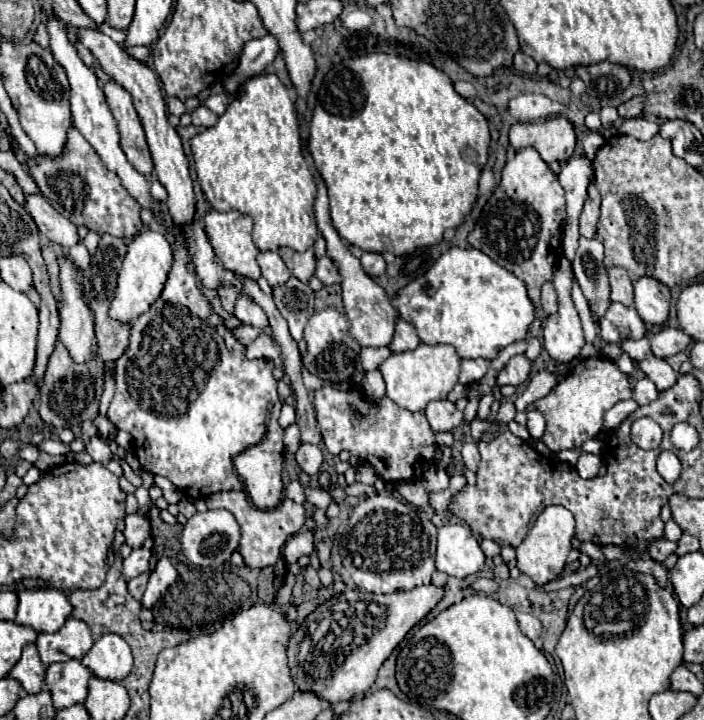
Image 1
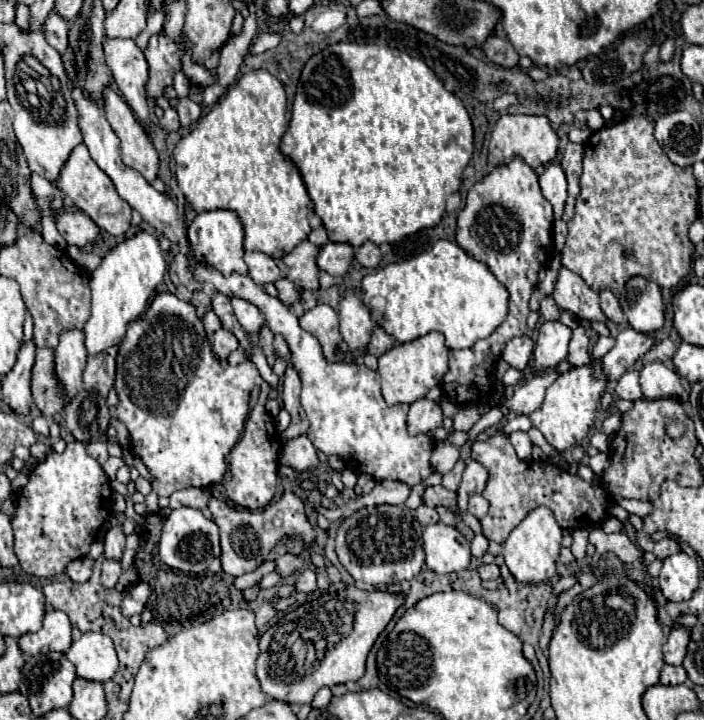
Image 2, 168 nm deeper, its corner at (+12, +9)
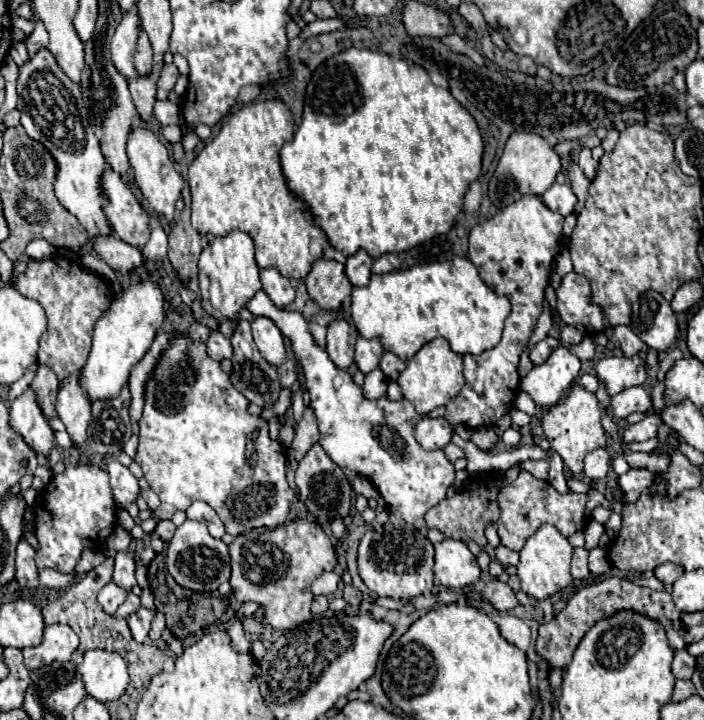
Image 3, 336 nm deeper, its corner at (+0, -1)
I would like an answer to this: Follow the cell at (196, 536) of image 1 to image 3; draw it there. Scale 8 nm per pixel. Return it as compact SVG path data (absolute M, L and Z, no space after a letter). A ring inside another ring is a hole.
M184 521L176 527L174 537L168 541L168 573L178 585L198 593L216 591L224 581L230 579L230 555L222 539L214 539L206 525L200 521Z

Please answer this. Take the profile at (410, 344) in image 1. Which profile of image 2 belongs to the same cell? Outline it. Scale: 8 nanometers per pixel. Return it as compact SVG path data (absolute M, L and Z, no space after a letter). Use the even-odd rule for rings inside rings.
M376 325L374 333L372 333L372 339L370 339L370 343L368 343L368 353L380 357L380 355L382 355L384 351L388 351L394 343L396 343L394 337L388 335L380 325Z

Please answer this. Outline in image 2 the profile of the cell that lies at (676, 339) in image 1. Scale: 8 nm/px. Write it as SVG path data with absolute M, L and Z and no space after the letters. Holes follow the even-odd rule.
M632 327L624 329L618 337L614 347L604 355L602 367L608 379L618 379L622 373L626 373L644 353L648 353L654 347L656 339L652 335L634 331Z

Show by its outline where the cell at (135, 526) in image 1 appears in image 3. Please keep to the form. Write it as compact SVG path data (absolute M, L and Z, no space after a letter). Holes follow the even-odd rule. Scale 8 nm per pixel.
M118 553L116 555L116 565L114 565L112 581L118 587L124 587L126 591L132 591L132 587L136 585L134 571L136 571L136 565L134 565L134 559L130 557L130 553Z

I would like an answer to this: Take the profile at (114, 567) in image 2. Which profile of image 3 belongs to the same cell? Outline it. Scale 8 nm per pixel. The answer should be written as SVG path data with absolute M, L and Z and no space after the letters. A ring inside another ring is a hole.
M112 581L106 587L102 587L102 591L98 593L98 603L100 603L102 611L108 615L114 615L116 609L124 603L124 599L126 599L126 591Z

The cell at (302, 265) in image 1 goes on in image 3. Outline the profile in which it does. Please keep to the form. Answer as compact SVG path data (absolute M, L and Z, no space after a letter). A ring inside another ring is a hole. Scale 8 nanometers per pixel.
M318 259L306 277L306 287L310 297L322 309L338 313L350 309L352 283L348 283L342 263L330 259Z

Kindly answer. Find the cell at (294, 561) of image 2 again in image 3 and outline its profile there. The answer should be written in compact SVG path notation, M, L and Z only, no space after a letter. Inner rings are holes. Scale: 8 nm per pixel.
M312 519L290 521L280 531L252 529L234 537L230 545L232 593L238 601L254 601L264 609L264 621L274 629L286 631L310 619L310 585L336 565L336 551L328 535Z

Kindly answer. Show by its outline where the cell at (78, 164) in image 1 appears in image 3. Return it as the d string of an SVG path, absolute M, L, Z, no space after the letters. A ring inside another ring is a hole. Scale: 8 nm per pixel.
M104 171L102 187L108 197L104 213L112 225L112 231L128 245L142 249L150 237L150 215L142 209L132 189L114 171Z

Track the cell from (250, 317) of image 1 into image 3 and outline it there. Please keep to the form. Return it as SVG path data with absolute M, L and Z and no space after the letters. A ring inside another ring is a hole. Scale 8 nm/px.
M256 317L252 321L252 333L260 355L274 367L282 365L286 359L286 345L284 335L274 325L274 321L270 321L268 317Z

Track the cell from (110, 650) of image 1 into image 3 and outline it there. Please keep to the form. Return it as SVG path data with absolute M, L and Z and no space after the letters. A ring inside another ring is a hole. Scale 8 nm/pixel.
M104 649L86 651L78 673L86 693L100 703L118 701L130 683L126 661L118 653Z

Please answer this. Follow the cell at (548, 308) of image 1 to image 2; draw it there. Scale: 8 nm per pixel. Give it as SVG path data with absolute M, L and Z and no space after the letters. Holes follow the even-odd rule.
M550 295L542 297L542 301L540 301L540 315L542 315L542 319L550 319L550 321L558 319L558 305L554 303L554 299Z

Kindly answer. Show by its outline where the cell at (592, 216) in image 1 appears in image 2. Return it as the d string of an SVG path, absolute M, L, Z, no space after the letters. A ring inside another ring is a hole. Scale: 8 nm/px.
M569 142L564 150L560 165L568 179L568 201L562 219L568 223L574 217L574 201L580 193L580 175L582 173L582 161L584 147L582 144Z

